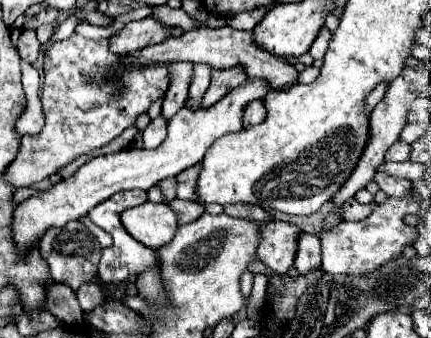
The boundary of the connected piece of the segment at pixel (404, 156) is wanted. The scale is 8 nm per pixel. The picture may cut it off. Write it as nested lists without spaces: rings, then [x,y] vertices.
[[[397,140],[397,142],[387,150],[385,160],[389,160],[389,162],[405,162],[405,160],[409,160],[409,150],[411,150],[411,146],[409,146],[407,142]]]

